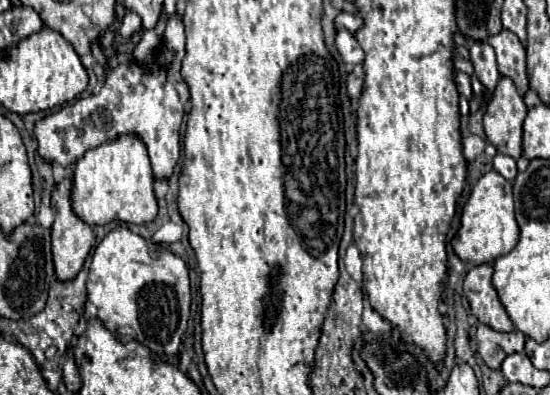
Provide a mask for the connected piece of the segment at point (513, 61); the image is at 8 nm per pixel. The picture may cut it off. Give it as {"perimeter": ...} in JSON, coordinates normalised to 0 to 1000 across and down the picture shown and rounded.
{"perimeter":[[[911,78],[907,89],[885,99],[885,109],[904,134],[904,170],[915,195],[933,200],[944,241],[951,246],[962,225],[958,180],[955,180],[955,119],[929,78]]]}

